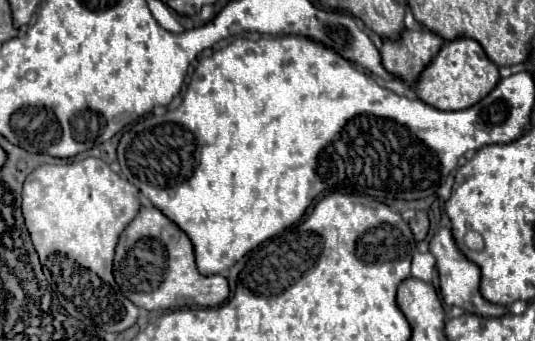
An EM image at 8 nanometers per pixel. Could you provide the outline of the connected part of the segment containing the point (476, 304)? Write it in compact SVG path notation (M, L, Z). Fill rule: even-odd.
M440 227L434 237L430 239L430 253L436 257L436 269L438 269L438 275L440 275L440 293L442 293L442 299L444 303L448 305L456 305L456 307L462 307L464 311L468 313L474 313L474 315L480 315L480 317L500 317L504 313L508 313L504 307L500 305L494 305L490 301L486 301L482 295L480 295L480 271L474 263L470 263L456 247L454 239L452 239L452 233L450 229L446 227Z

